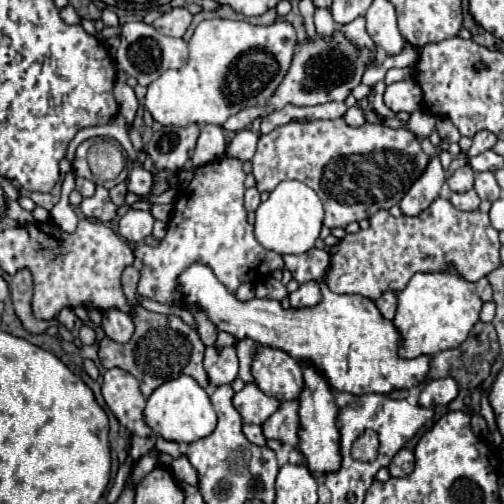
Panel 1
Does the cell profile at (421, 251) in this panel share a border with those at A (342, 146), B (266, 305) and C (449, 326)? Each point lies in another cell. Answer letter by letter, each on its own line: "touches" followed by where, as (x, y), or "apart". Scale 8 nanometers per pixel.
A: touches (378, 211)
B: touches (346, 293)
C: touches (437, 272)

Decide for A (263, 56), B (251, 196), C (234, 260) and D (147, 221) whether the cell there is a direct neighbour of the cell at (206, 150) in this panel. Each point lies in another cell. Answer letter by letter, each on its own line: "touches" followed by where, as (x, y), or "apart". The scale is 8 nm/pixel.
A: touches (212, 123)
B: apart
C: touches (211, 162)
D: apart

